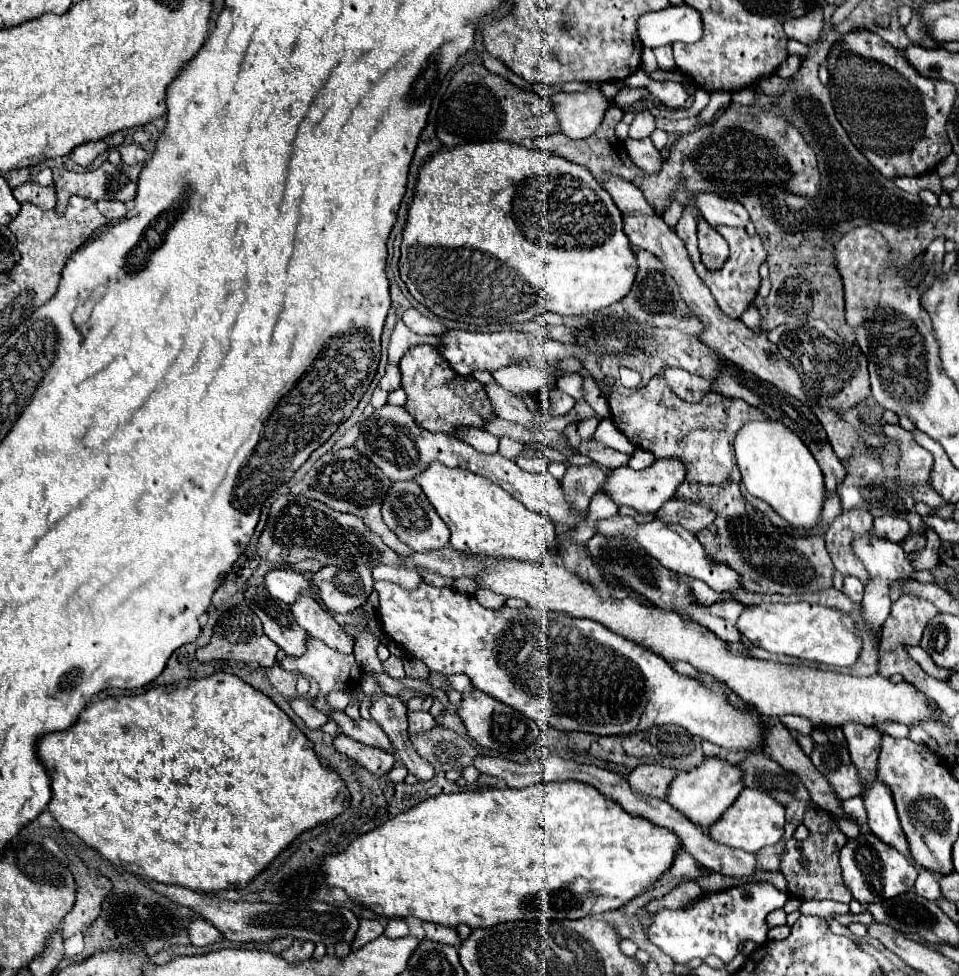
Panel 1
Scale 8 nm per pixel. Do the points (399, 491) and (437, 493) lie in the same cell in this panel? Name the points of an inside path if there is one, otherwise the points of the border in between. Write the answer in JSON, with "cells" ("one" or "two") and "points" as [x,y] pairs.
{"cells":"two","points":[[415,479],[417,485],[420,485],[424,494],[427,495],[429,503],[436,508],[438,516],[448,525],[449,533],[451,533],[450,544]]}

